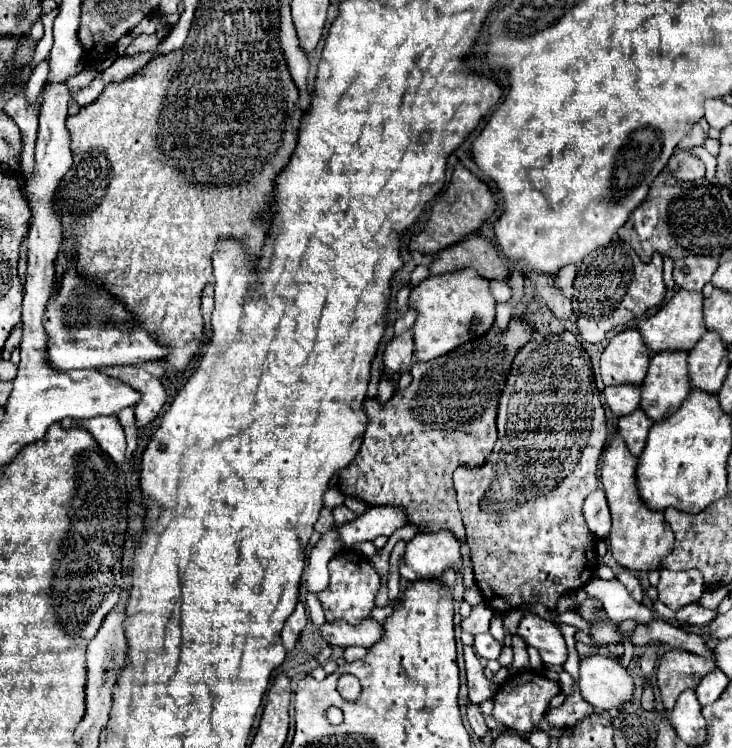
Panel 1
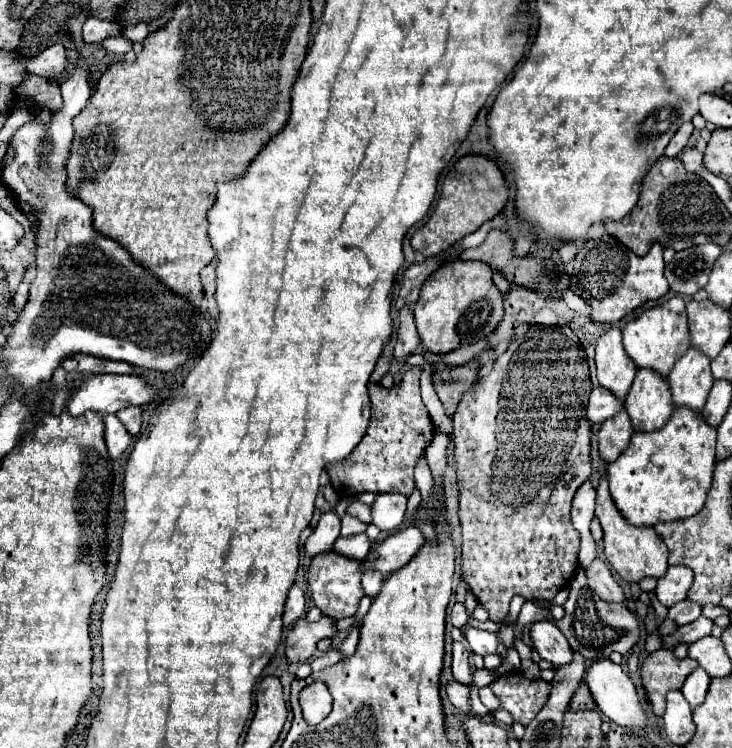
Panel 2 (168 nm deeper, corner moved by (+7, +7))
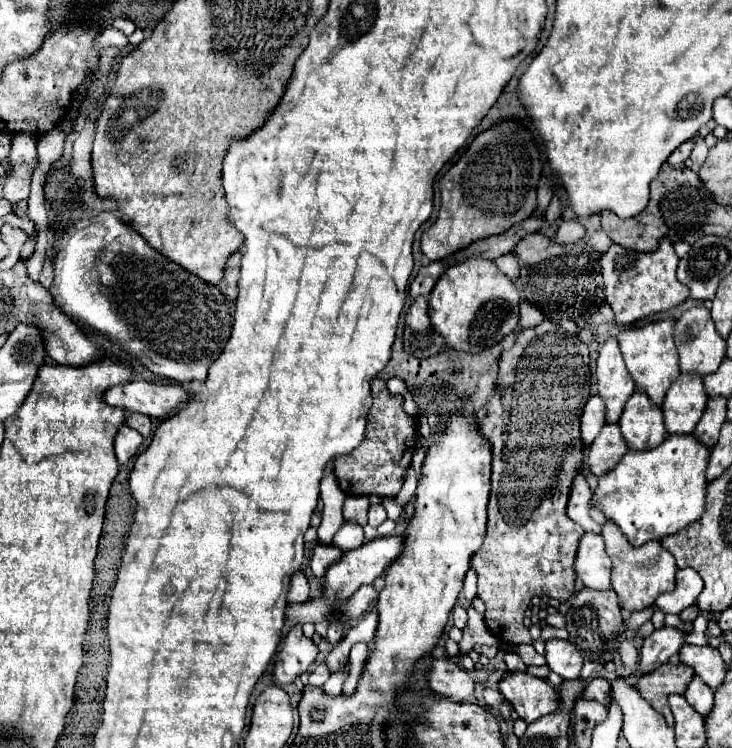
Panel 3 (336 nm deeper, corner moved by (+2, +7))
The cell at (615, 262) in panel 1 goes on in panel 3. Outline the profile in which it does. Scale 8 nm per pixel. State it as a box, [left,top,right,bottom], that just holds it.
[600,241,688,325]

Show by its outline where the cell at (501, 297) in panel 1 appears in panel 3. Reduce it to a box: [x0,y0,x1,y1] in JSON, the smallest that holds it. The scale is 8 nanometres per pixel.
[494,253,520,281]

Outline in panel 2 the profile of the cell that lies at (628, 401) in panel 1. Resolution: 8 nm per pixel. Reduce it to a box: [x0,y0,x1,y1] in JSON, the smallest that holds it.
[587,387,623,425]

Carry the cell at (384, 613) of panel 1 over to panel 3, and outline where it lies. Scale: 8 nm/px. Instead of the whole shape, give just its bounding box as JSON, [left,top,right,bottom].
[322,663,350,695]

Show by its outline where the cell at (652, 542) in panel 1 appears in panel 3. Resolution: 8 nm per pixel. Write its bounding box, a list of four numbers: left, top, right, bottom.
[602,521,678,611]

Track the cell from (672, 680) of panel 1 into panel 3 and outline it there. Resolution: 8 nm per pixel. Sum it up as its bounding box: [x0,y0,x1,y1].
[638,663,694,727]

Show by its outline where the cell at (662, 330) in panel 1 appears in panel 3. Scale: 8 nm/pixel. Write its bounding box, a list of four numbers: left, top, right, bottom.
[618,319,680,405]

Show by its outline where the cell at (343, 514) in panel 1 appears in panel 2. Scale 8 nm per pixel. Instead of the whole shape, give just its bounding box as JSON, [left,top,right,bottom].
[347,501,371,523]

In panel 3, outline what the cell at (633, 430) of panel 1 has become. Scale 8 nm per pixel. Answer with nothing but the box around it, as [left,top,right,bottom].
[588,423,628,477]

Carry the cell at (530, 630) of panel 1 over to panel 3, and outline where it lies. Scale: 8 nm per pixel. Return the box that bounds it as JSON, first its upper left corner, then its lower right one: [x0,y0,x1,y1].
[544,639,582,679]

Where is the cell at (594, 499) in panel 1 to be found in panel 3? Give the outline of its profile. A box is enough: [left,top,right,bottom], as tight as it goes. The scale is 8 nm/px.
[568,475,600,533]

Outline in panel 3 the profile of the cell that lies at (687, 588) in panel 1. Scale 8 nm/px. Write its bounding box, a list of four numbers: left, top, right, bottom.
[656,569,702,613]

